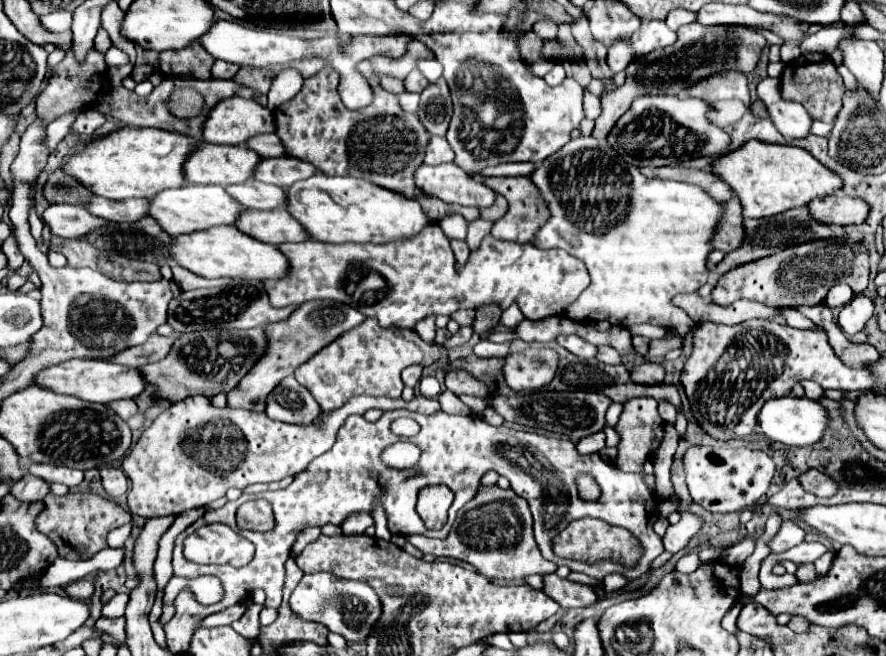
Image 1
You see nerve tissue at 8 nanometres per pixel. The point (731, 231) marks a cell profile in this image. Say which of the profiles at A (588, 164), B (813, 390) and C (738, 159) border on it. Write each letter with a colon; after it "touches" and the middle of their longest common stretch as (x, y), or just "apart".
A: touches (716, 226)
B: apart
C: touches (740, 206)

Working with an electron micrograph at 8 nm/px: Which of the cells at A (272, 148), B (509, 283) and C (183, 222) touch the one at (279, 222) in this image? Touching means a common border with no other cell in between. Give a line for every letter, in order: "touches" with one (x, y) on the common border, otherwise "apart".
A: apart
B: touches (292, 242)
C: touches (239, 217)

